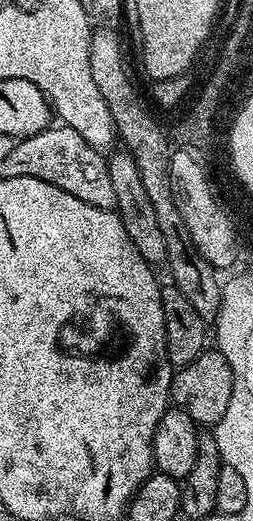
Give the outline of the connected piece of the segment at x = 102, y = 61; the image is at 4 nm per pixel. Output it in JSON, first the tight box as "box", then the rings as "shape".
{"box":[90,27,222,315],"shape":[[[102,27],[92,32],[90,39],[90,59],[93,82],[100,87],[100,95],[104,95],[104,103],[108,103],[108,111],[112,111],[114,128],[120,141],[123,141],[125,152],[136,159],[136,167],[140,171],[140,183],[144,183],[144,192],[156,211],[156,220],[160,223],[160,231],[164,231],[164,247],[166,248],[165,264],[170,265],[169,280],[203,315],[217,314],[222,302],[222,285],[217,281],[216,270],[199,255],[189,234],[188,224],[177,210],[170,186],[169,167],[172,146],[166,142],[162,129],[156,118],[150,114],[151,106],[147,98],[138,94],[138,85],[126,66],[126,53],[122,50],[122,41],[113,33],[112,28]]]}

